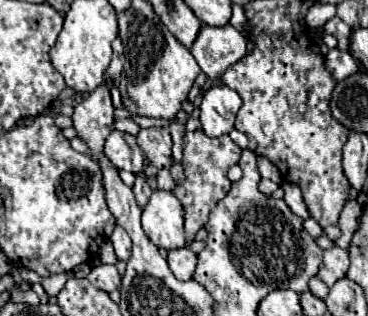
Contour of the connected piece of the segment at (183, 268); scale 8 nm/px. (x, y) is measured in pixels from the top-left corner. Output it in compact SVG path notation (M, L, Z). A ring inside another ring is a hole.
M179 248L177 252L169 252L167 256L169 268L175 274L177 280L191 280L195 274L195 266L197 266L197 256L189 250L189 248Z

